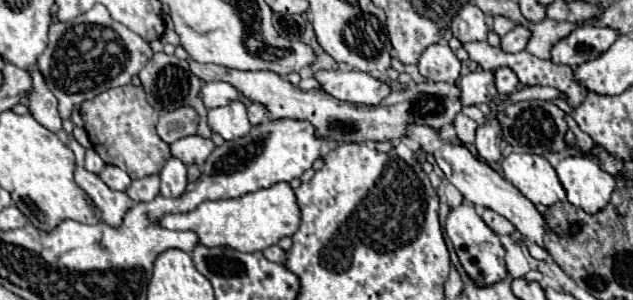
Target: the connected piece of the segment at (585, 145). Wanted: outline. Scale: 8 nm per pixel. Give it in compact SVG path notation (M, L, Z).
M566 116L566 122L570 124L570 130L574 132L574 136L576 136L576 146L580 148L580 152L584 152L584 154L588 154L590 156L590 152L594 150L594 140L588 136L588 134L584 134L580 128L578 128L578 124L574 122L574 118L572 116Z

